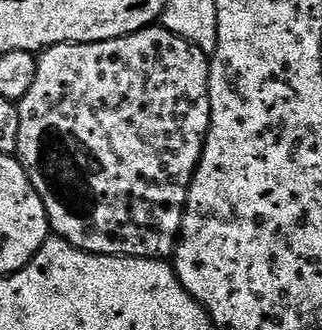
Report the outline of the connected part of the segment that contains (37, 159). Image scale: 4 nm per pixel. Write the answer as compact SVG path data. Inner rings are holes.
M152 25L145 28L143 31L121 37L118 41L62 43L56 47L48 47L46 51L38 56L38 60L37 77L33 77L33 85L29 88L29 93L25 93L25 97L18 100L17 103L19 109L19 149L17 158L19 162L23 164L23 168L27 170L27 176L31 179L33 189L37 189L37 193L45 205L45 213L47 214L47 222L50 230L54 232L58 238L64 239L66 243L72 243L77 249L88 251L94 255L129 255L133 259L163 259L164 257L174 256L175 245L179 241L179 230L183 224L183 206L187 203L187 194L191 188L191 179L195 175L195 170L199 167L199 158L203 156L203 140L211 124L211 102L209 101L211 65L208 52L197 49L189 41L185 41L181 37L169 33L161 25Z

